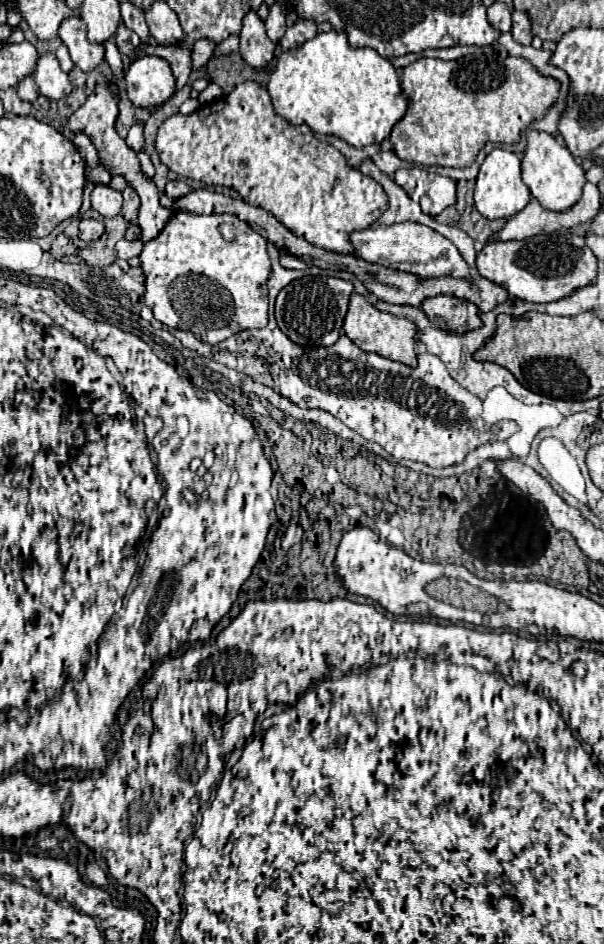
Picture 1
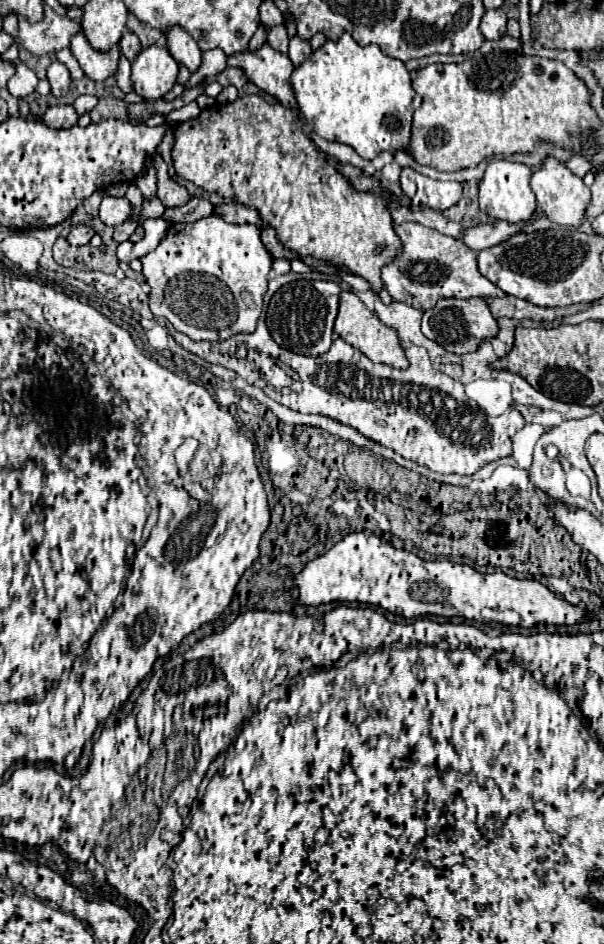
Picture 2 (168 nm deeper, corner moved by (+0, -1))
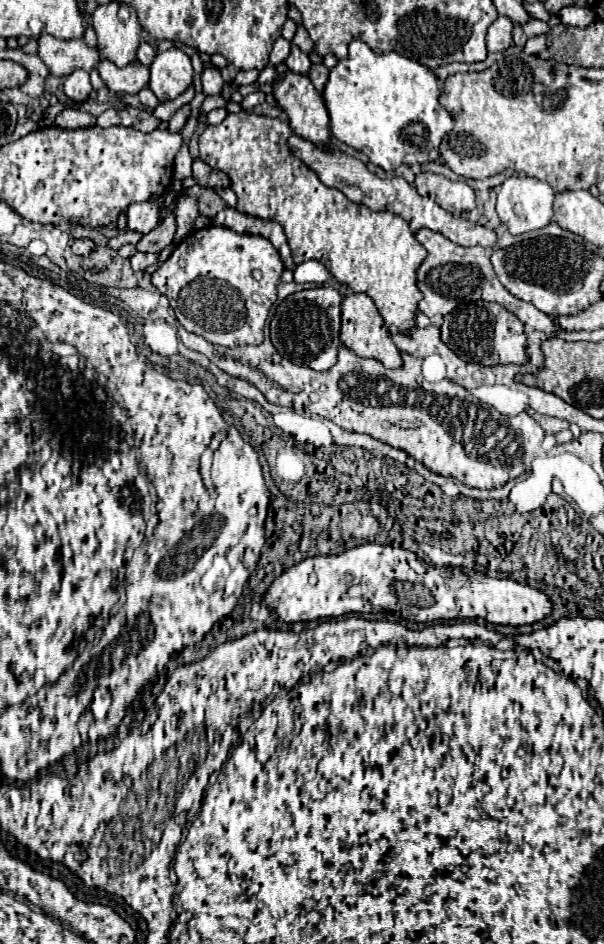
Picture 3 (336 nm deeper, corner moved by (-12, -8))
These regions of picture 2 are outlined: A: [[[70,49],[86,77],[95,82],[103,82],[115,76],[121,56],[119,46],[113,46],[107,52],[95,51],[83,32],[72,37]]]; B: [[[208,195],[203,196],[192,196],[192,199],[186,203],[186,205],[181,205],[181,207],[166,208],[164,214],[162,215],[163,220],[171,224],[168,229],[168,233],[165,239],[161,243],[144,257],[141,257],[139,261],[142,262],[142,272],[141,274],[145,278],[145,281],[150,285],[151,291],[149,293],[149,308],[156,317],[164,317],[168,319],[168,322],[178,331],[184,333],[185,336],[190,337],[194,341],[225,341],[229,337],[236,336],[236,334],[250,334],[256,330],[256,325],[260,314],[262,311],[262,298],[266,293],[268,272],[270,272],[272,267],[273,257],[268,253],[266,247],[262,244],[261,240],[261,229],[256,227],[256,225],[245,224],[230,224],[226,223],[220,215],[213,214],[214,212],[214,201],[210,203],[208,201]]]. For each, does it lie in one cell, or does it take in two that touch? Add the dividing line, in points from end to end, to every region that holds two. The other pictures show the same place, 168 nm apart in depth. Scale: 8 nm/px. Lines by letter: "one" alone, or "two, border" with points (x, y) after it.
A: one
B: two, border (213, 214), (203, 216), (192, 222), (174, 222), (171, 224)

